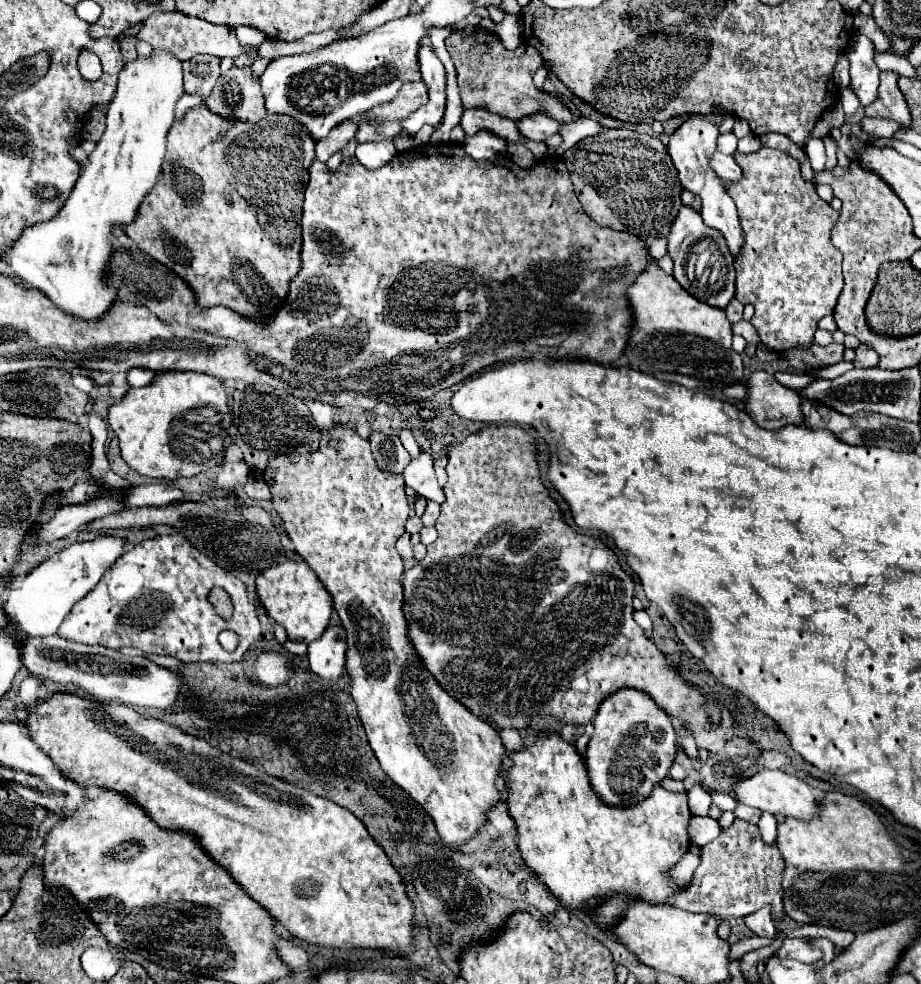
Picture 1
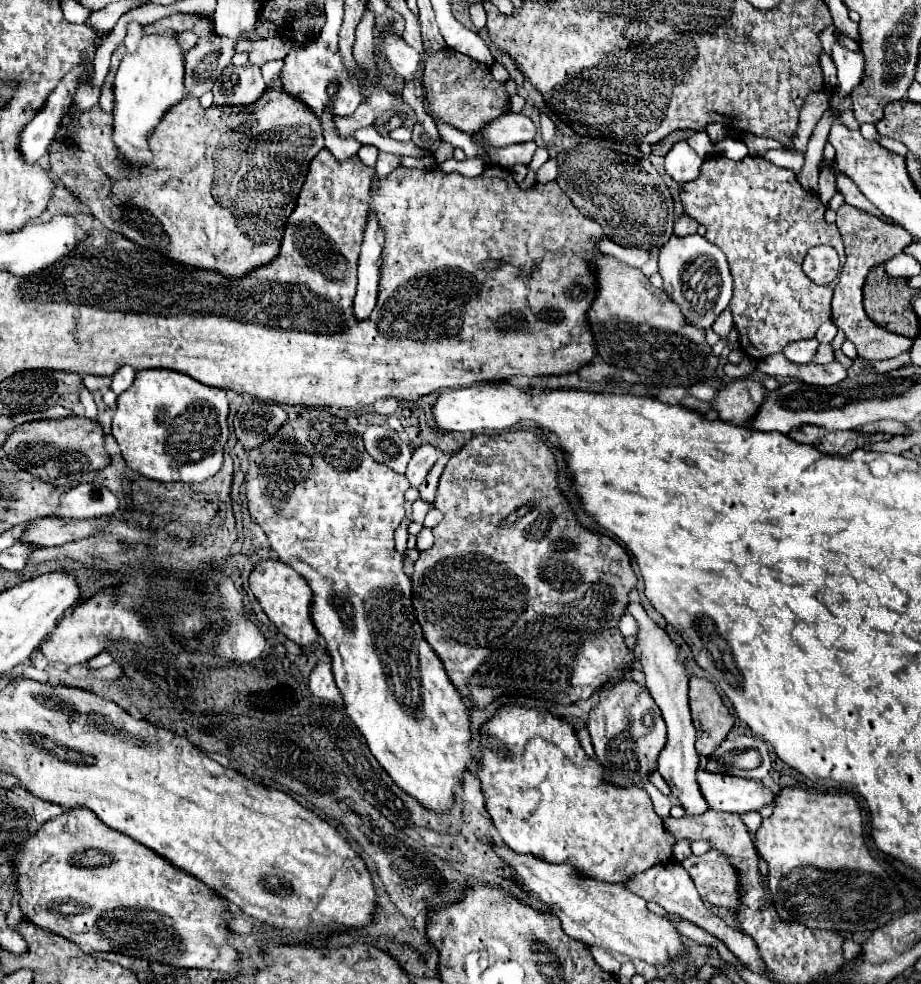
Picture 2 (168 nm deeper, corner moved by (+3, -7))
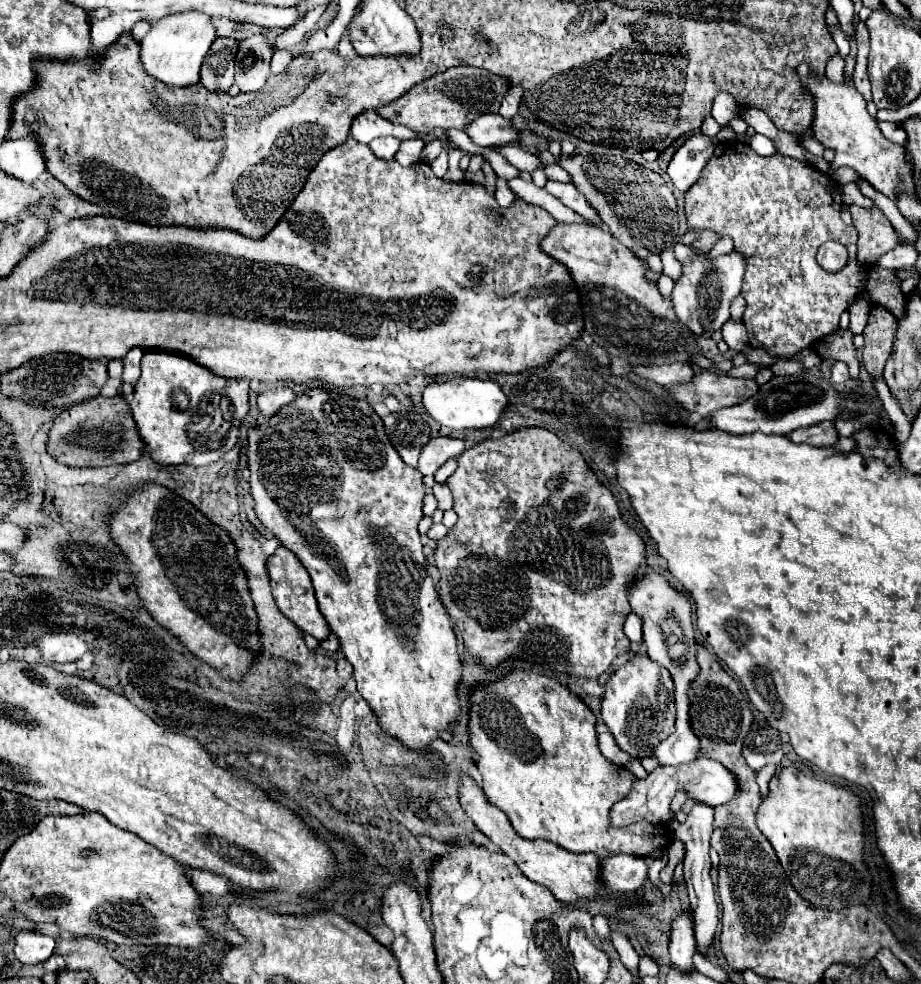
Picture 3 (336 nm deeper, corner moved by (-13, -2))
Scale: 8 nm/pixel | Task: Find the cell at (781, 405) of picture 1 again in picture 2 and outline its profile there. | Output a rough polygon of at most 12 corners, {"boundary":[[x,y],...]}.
{"boundary":[[738,378],[722,386],[710,406],[718,420],[746,426],[766,388]]}

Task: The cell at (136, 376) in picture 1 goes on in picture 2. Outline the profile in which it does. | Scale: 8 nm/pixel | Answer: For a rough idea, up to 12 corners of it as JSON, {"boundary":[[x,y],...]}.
{"boundary":[[120,366],[112,376],[110,388],[116,394],[128,390],[136,370]]}

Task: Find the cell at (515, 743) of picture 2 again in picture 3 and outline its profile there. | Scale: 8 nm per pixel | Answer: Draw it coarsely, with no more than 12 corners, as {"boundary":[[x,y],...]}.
{"boundary":[[518,669],[470,695],[488,801],[524,839],[600,859],[668,849],[610,823],[638,777],[594,713]]}

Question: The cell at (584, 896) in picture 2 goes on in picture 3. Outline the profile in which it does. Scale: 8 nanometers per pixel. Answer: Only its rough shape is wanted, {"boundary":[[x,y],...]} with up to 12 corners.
{"boundary":[[460,775],[476,827],[558,901],[640,907],[638,893],[602,885],[594,853],[522,839],[504,811]]}

